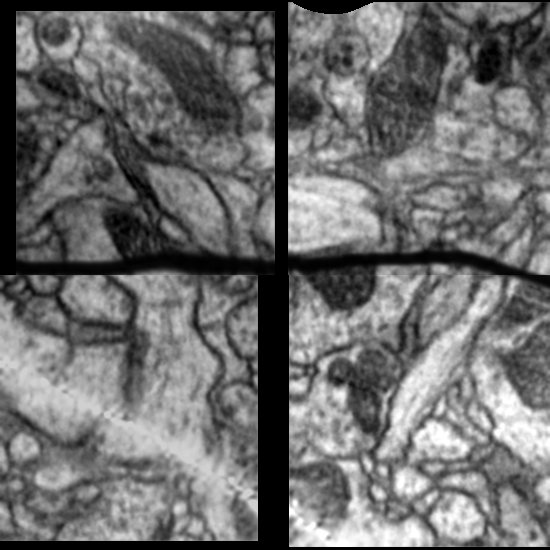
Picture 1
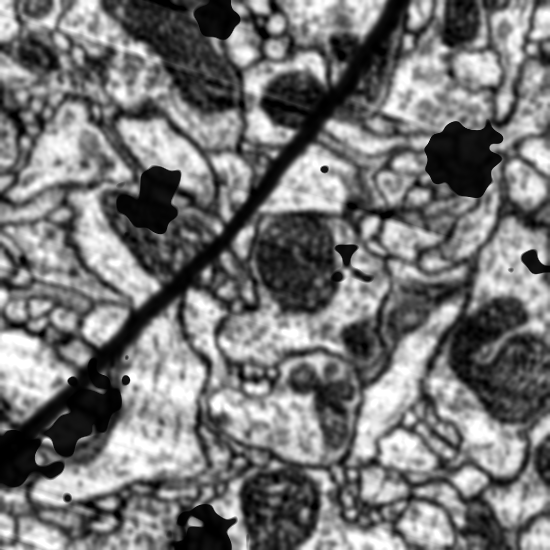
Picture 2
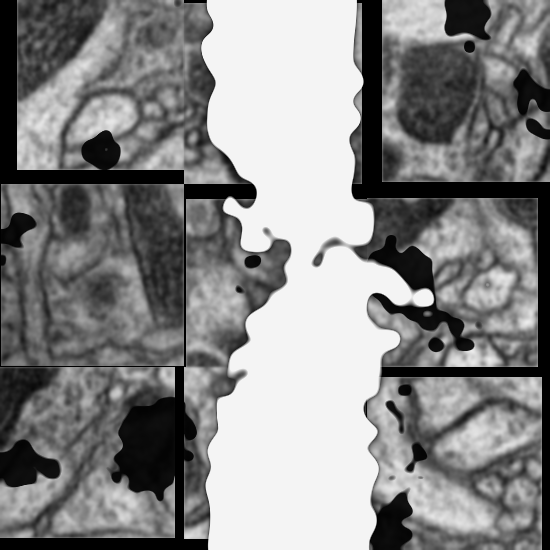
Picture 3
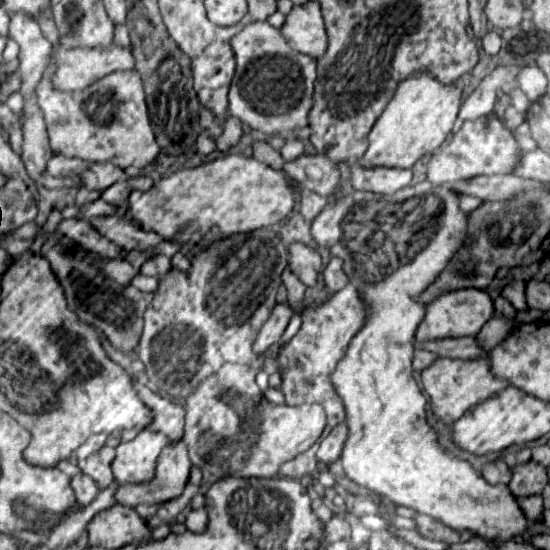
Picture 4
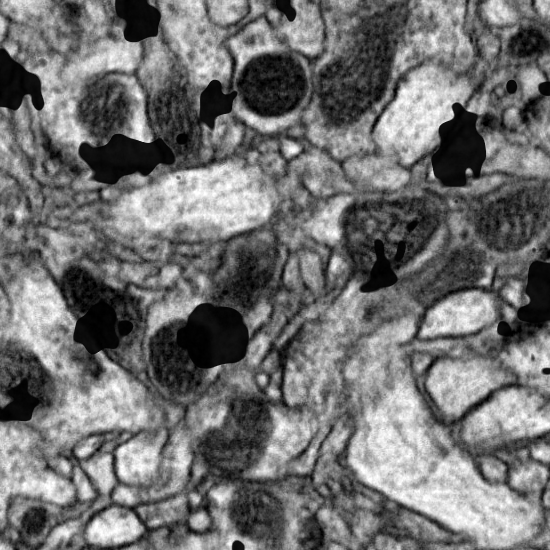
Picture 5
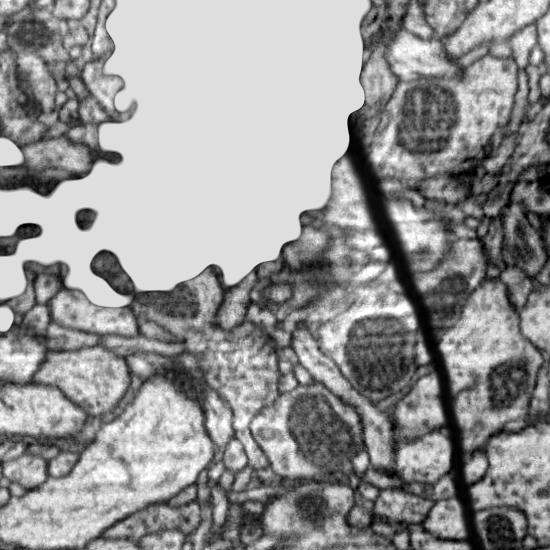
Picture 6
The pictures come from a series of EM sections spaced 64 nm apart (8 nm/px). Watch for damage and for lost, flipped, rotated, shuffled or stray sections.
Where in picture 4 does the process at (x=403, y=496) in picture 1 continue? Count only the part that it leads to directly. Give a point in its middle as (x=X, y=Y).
(x=173, y=467)

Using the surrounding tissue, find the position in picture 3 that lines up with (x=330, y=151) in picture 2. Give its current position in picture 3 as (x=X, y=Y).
(x=199, y=522)

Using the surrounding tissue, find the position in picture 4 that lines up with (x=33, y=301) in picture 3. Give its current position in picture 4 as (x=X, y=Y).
(x=33, y=119)

